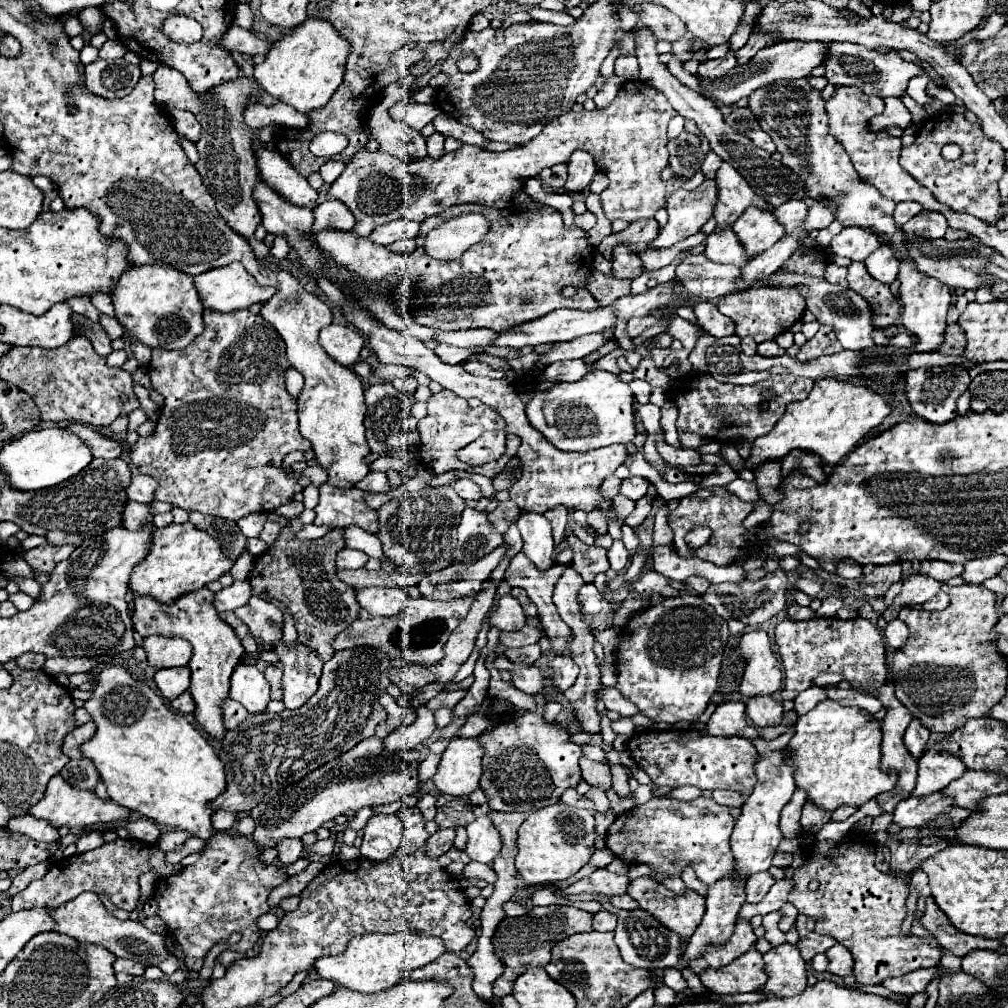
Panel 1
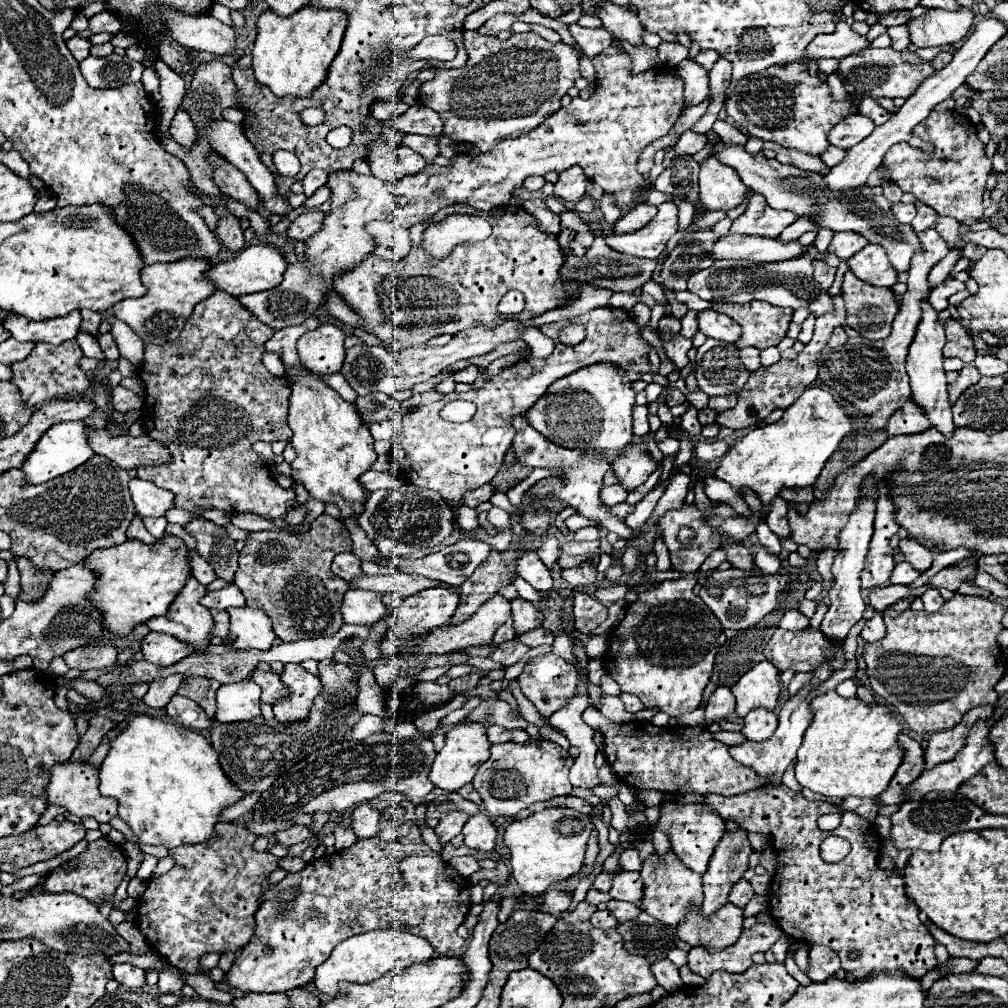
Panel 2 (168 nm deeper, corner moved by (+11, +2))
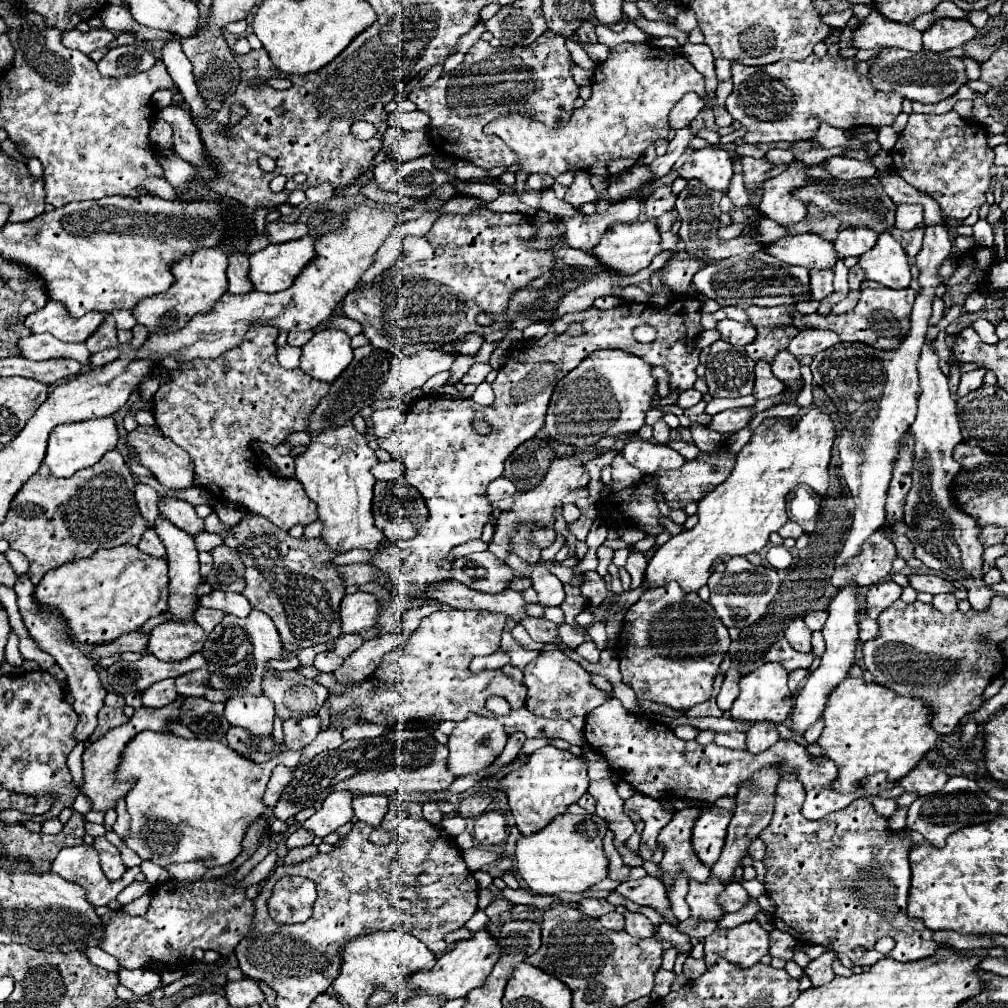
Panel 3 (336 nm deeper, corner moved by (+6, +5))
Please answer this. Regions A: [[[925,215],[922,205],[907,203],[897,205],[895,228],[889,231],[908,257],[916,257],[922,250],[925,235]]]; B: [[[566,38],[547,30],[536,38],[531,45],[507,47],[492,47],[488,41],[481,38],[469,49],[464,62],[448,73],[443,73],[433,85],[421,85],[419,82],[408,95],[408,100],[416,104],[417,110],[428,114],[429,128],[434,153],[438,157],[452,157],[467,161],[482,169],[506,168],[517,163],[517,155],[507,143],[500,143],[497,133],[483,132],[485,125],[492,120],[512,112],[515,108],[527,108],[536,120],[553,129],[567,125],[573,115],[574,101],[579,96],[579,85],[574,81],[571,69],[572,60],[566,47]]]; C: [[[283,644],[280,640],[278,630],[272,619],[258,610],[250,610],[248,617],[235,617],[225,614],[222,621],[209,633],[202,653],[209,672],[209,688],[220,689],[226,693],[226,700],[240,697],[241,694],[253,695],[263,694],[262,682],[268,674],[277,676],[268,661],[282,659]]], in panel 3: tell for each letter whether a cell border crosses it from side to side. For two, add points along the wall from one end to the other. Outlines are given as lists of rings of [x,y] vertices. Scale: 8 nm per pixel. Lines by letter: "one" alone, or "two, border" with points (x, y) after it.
A: two, border (895, 228), (903, 230), (916, 227), (924, 228)
B: one
C: one

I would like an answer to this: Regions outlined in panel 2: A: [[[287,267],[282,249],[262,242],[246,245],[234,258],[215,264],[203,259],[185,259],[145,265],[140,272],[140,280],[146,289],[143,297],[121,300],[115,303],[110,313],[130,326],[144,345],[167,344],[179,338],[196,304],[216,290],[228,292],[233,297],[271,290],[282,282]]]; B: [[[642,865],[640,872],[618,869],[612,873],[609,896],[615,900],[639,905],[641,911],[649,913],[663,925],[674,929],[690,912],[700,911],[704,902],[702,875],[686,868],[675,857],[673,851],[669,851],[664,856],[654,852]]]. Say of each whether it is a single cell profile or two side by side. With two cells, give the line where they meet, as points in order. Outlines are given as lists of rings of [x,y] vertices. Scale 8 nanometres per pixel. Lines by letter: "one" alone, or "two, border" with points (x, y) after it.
A: two, border (210, 264), (203, 274), (216, 289)
B: two, border (640, 872), (639, 876), (643, 884), (642, 896), (638, 904)

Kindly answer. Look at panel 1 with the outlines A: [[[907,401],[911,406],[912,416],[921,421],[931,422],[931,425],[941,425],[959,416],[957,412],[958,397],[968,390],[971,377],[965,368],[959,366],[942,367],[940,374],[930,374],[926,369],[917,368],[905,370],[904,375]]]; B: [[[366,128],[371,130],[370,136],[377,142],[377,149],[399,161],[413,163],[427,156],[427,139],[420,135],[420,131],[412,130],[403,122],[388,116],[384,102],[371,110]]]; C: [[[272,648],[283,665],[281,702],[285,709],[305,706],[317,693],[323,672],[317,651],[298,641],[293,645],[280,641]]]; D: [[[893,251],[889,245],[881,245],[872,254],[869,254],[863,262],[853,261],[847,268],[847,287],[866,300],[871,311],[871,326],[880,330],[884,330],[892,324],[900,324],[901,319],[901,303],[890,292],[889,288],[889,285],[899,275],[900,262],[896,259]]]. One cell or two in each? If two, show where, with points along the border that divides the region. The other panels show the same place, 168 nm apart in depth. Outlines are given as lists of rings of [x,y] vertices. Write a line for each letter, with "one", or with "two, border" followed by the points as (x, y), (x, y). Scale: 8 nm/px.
A: one
B: one
C: one
D: two, border (863, 261), (865, 269), (874, 278), (888, 285)

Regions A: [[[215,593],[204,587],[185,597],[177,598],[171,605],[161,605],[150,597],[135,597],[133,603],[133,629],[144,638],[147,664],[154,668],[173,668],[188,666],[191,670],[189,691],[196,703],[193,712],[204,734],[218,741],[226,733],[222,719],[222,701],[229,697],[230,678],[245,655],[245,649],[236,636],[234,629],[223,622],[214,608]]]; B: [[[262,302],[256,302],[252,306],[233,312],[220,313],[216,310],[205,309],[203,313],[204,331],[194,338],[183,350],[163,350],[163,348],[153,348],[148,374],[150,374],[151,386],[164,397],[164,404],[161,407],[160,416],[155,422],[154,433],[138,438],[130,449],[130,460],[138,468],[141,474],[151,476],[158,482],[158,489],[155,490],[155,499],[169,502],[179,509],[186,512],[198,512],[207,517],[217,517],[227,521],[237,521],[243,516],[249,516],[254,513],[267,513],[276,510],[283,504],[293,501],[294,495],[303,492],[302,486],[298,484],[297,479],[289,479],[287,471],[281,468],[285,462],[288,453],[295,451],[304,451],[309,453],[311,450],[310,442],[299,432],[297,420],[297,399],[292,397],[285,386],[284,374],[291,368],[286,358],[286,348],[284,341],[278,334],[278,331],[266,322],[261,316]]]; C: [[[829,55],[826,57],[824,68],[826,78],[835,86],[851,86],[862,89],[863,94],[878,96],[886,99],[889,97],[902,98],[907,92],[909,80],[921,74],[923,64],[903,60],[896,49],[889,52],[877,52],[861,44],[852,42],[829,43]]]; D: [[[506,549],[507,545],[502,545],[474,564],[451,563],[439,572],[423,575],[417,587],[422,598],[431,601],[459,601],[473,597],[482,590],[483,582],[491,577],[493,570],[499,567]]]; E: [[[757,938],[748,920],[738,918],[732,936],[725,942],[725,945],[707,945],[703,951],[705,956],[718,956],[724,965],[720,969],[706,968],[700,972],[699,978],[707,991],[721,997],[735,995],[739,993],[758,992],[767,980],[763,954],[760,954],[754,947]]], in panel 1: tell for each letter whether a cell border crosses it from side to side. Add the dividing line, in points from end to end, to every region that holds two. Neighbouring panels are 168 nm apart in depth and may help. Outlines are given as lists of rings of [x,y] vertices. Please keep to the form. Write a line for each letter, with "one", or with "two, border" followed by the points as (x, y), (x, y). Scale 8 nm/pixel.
A: two, border (144, 638), (152, 634), (183, 637), (191, 645), (192, 649), (187, 665)
B: one
C: one
D: one
E: two, border (753, 945), (738, 956), (724, 965)

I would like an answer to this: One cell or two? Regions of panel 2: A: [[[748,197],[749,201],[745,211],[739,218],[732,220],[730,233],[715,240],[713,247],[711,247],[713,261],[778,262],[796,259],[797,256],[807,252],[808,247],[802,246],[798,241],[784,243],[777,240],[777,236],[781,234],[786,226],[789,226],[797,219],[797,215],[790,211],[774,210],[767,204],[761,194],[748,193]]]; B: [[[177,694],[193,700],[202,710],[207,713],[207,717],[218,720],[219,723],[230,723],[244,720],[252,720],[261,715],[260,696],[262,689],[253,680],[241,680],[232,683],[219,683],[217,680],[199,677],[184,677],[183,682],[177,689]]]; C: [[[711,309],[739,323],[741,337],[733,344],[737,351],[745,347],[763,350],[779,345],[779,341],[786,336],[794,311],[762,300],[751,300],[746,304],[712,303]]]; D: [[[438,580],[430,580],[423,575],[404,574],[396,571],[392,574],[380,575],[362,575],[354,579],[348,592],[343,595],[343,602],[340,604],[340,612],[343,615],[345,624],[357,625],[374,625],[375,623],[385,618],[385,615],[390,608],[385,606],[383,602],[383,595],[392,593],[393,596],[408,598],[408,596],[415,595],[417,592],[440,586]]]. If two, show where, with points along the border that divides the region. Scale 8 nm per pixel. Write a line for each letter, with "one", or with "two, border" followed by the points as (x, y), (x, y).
A: two, border (730, 233), (759, 235), (776, 239)
B: two, border (221, 683), (215, 695), (215, 718)
C: one
D: two, border (351, 585), (355, 588), (380, 591), (383, 594)

